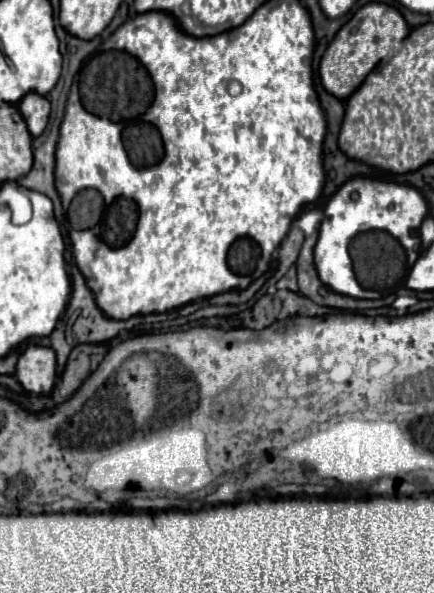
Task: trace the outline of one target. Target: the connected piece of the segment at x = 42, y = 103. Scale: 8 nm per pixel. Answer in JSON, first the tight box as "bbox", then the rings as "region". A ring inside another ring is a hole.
{"bbox":[18,93,50,137],"region":[[[28,93],[20,103],[18,109],[28,125],[28,131],[32,137],[42,135],[42,131],[48,125],[48,117],[50,117],[50,101],[46,97],[40,97],[36,93]]]}

